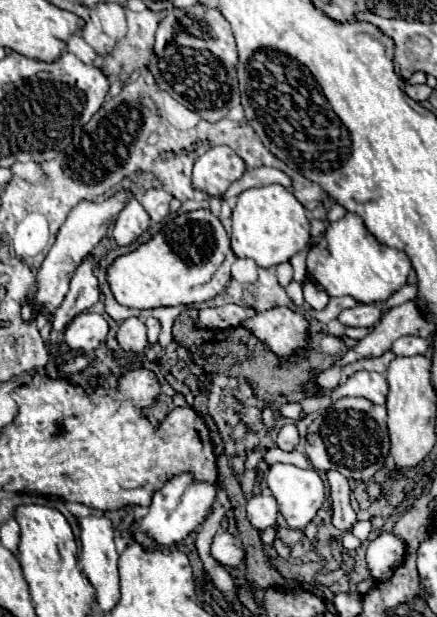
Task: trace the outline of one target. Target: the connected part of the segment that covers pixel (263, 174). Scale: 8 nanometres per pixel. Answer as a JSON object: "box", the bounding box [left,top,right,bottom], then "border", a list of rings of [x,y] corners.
{"box":[224,167,290,199],"border":[[[258,167],[258,169],[250,169],[246,171],[236,183],[232,183],[232,187],[228,187],[228,191],[224,193],[224,199],[234,199],[238,193],[242,193],[244,189],[250,187],[266,187],[278,183],[282,187],[290,187],[290,177],[278,169],[272,167]]]}

